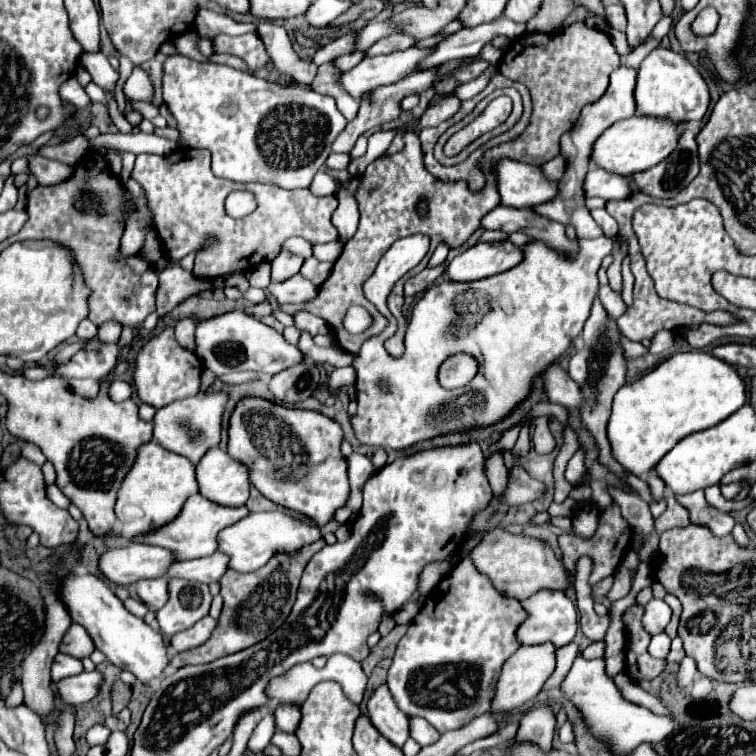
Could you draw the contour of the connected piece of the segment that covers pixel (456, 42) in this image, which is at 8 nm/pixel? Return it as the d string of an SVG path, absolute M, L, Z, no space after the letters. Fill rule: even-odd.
M498 18L492 24L476 26L476 28L462 28L444 40L440 40L436 46L432 46L430 54L420 60L418 70L428 70L432 66L458 60L458 58L472 58L480 52L480 48L490 42L494 36L502 34L508 36L510 40L522 36L526 32L526 24L520 22L510 22L508 18Z

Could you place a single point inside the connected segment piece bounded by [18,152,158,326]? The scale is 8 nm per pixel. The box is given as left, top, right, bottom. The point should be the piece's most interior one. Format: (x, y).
(83, 220)

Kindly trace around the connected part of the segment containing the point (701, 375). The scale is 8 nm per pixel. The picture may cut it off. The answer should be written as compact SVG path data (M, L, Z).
M684 352L664 360L642 378L624 384L612 406L608 420L608 440L612 456L634 476L650 472L660 458L684 436L716 426L746 402L746 390L736 370L706 352Z

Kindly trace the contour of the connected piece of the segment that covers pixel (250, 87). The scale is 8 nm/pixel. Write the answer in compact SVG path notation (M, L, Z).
M168 56L164 62L164 78L162 78L162 90L164 90L164 102L170 108L170 112L174 114L174 118L178 120L178 130L182 134L182 142L186 146L192 148L206 148L212 152L212 164L214 164L214 174L226 180L236 180L236 182L266 182L266 184L276 184L280 188L308 188L310 180L314 178L314 174L324 166L326 158L330 156L330 148L332 142L336 140L336 136L344 130L346 126L346 118L340 114L340 110L336 108L336 100L332 96L324 96L318 92L304 92L304 90L284 90L264 78L258 76L248 76L242 70L236 70L232 66L222 66L222 64L212 64L212 62L196 62L190 60L186 56Z

